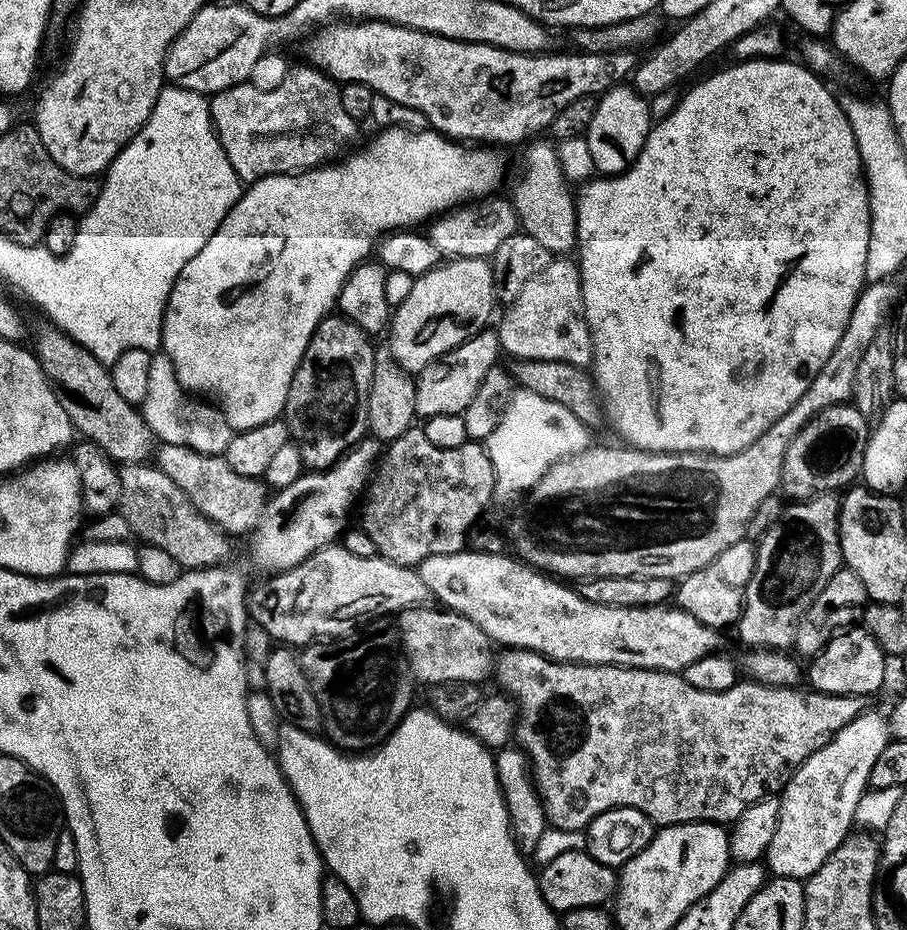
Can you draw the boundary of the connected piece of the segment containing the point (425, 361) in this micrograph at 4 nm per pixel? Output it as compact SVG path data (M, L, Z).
M445 259L437 268L432 268L425 276L415 277L406 302L395 305L390 321L392 338L388 340L393 358L400 363L405 371L411 374L419 374L432 363L443 361L448 352L467 342L472 336L476 336L487 329L490 324L488 319L492 316L492 307L497 307L497 304L494 274L492 273L491 263L487 259Z

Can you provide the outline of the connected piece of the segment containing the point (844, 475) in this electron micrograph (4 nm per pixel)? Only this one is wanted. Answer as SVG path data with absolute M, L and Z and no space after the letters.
M847 402L822 409L793 435L782 466L779 491L785 492L789 501L807 502L821 494L828 494L824 492L846 487L852 479L856 480L861 475L869 435L869 417L863 416L855 403Z

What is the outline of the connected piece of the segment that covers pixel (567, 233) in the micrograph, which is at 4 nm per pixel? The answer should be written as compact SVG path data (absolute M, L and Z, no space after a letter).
M540 139L531 141L523 149L522 172L510 199L519 216L521 231L537 239L553 256L564 256L578 244L575 197L570 194L571 187L558 162L555 145Z

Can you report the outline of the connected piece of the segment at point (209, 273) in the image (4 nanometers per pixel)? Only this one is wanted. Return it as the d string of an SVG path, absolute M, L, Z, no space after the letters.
M384 126L379 131L380 133L365 148L357 147L349 151L343 157L344 161L341 159L339 162L329 162L318 168L309 168L306 172L263 176L261 180L251 181L243 189L240 200L222 218L221 225L210 236L206 246L191 258L186 266L182 267L181 273L173 284L172 293L164 310L163 355L167 356L176 367L176 377L181 386L190 394L195 394L208 402L215 402L228 419L229 426L234 430L247 430L269 424L271 420L277 419L283 413L292 379L310 338L324 323L329 313L337 307L340 291L349 274L373 255L381 237L393 230L415 229L423 220L431 221L437 214L447 214L465 202L476 202L501 191L499 188L504 180L504 160L496 153L499 151L495 147L469 146L464 142L449 140L448 137L431 130Z

